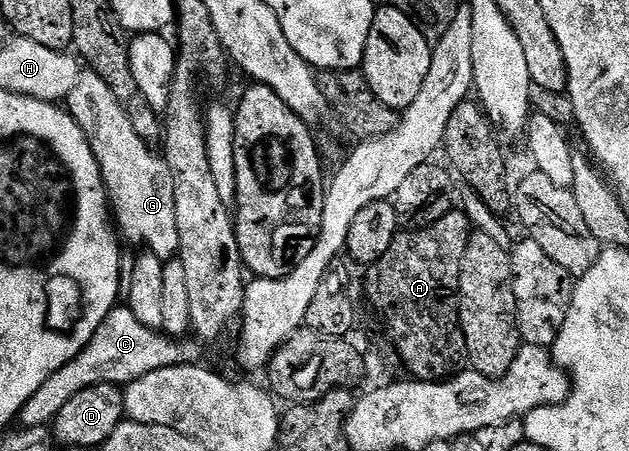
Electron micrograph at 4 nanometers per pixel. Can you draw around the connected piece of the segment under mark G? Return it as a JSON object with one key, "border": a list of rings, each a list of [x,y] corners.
{"border":[[[92,71],[81,74],[81,83],[67,98],[67,111],[79,123],[95,159],[115,218],[116,228],[126,242],[145,245],[148,252],[162,259],[180,254],[179,223],[175,215],[175,179],[164,156],[152,153],[150,142],[144,141],[131,127],[118,99],[107,83]]]}

